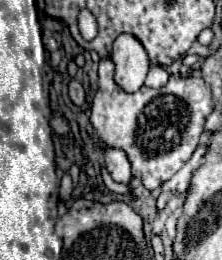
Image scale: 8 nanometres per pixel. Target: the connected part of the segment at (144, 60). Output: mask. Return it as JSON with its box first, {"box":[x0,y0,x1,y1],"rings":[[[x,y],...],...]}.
{"box":[111,34,149,92],"rings":[[[119,34],[113,42],[111,60],[115,62],[115,80],[125,92],[137,92],[147,76],[149,58],[143,44],[131,34]]]}

